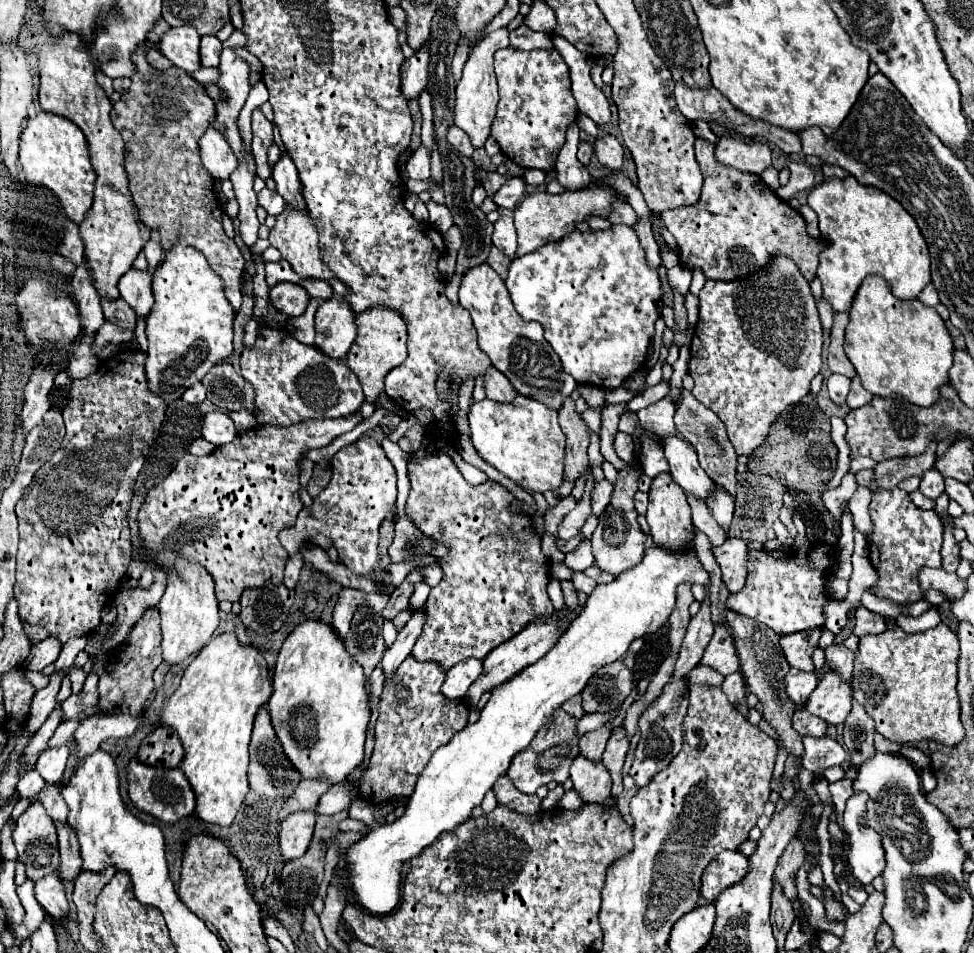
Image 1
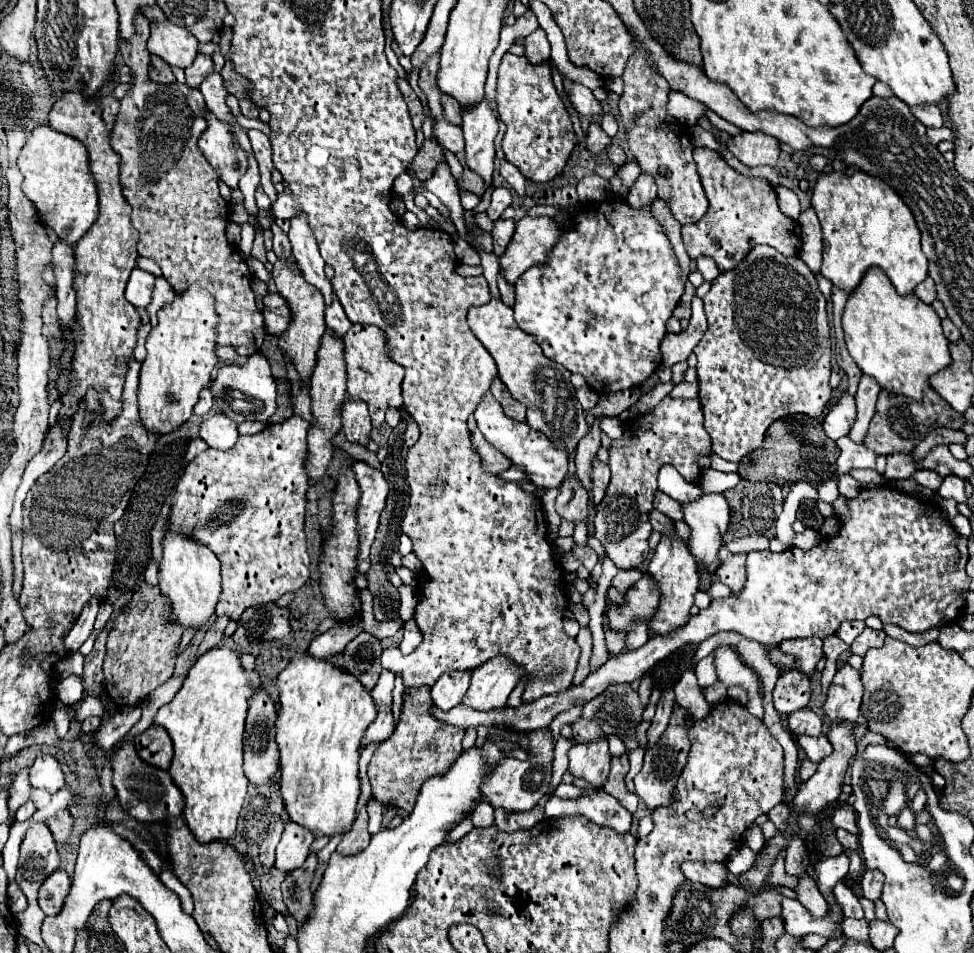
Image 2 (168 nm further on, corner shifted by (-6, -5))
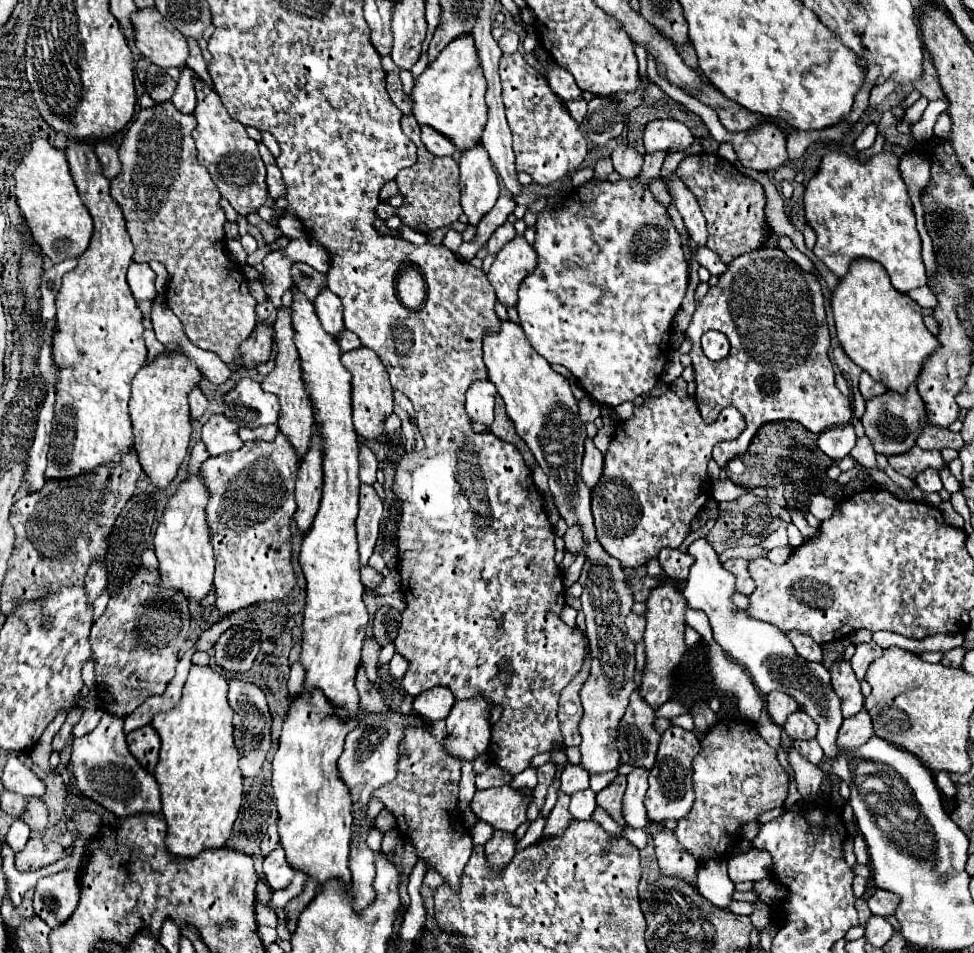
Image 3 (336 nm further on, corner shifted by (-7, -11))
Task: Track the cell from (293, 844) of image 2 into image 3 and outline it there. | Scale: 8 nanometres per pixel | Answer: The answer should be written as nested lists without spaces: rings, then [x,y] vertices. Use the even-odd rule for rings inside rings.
[[[278,845],[270,855],[264,857],[264,875],[272,889],[284,889],[292,881],[294,873],[296,871],[290,867],[290,863],[286,863],[282,845]]]

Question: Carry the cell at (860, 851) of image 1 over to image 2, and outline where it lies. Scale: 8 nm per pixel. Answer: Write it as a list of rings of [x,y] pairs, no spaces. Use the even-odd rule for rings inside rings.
[[[865,871],[861,877],[861,889],[863,889],[863,897],[869,901],[877,901],[881,897],[881,889],[883,889],[883,877],[879,873],[869,873]]]

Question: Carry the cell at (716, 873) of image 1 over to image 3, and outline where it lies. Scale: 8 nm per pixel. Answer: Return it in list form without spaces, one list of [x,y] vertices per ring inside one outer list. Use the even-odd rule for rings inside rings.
[[[652,823],[650,833],[654,837],[654,847],[656,847],[656,857],[660,865],[662,875],[670,875],[676,879],[682,879],[686,883],[696,883],[696,873],[698,865],[686,853],[680,843],[676,841],[672,831],[664,831],[658,823]]]

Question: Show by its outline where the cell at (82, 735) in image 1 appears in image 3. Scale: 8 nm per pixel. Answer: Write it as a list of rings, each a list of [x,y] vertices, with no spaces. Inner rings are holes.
[[[194,665],[186,679],[180,703],[166,711],[158,713],[152,719],[152,727],[158,731],[162,739],[160,761],[154,769],[154,777],[160,785],[162,793],[162,813],[168,823],[168,839],[166,845],[170,853],[180,857],[196,857],[204,849],[220,849],[228,837],[232,835],[232,825],[240,813],[244,785],[242,773],[238,769],[238,749],[234,745],[234,723],[230,711],[228,695],[228,677],[216,665]]]

